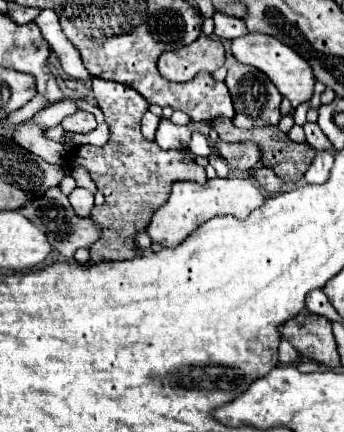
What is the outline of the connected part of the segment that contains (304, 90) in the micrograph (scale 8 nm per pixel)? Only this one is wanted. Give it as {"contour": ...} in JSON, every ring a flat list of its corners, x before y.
{"contour":[[249,32,247,36,235,38,231,42,231,50,233,56,243,62,243,64,251,64,255,68,259,68,277,88,279,92,289,98,291,106,297,108,299,104,311,100,313,96,313,88,315,88,315,78,313,78,313,70,309,66,309,62,305,62,305,58,301,58,293,48,285,46,283,42,279,42,273,36,265,36,265,34,257,34,257,32]]}

